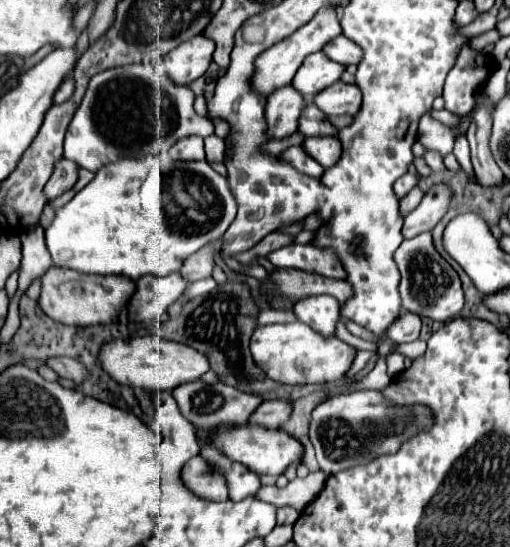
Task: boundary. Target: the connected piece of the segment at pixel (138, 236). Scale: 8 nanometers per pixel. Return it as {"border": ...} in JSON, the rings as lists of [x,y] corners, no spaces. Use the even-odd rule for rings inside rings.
{"border":[[[153,155],[121,159],[101,167],[89,185],[85,185],[67,205],[55,211],[55,219],[45,229],[45,243],[55,267],[93,275],[125,275],[133,281],[143,275],[165,277],[179,271],[191,253],[221,237],[233,223],[235,211],[237,203],[227,187],[227,179],[221,177],[207,161],[171,161]],[[189,191],[195,191],[195,199],[191,199]]]}

